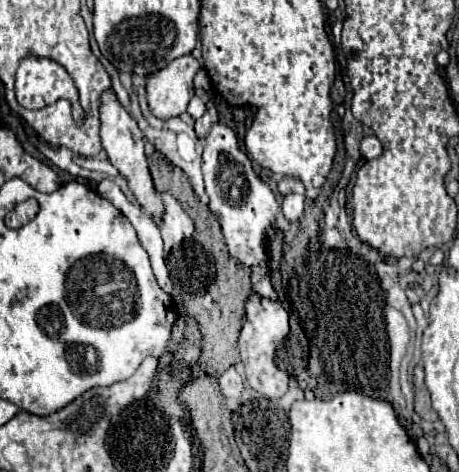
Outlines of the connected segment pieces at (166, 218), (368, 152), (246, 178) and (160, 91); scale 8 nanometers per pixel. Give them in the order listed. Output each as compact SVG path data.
M161 193L164 213L159 221L160 232L164 241L164 255L169 255L172 248L184 239L190 239L194 233L194 223L180 203L169 193Z
M368 135L362 139L360 143L360 153L366 157L366 159L376 159L382 155L382 145L380 141L374 137L374 135Z
M216 123L208 137L202 153L202 175L206 183L206 193L210 197L208 207L222 225L226 245L232 257L242 265L252 269L252 285L266 277L268 273L268 251L266 251L266 229L274 225L280 205L274 191L256 175L250 157L240 151L236 133L224 125Z
M182 55L170 61L166 69L146 77L148 107L158 119L170 119L186 111L194 95L192 79L198 69L200 63L192 55Z

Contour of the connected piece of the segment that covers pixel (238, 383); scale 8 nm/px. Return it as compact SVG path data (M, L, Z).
M230 367L228 371L224 371L220 377L218 377L218 383L220 383L220 391L226 399L232 399L232 397L240 397L242 393L242 377L238 375L238 371L234 367Z

